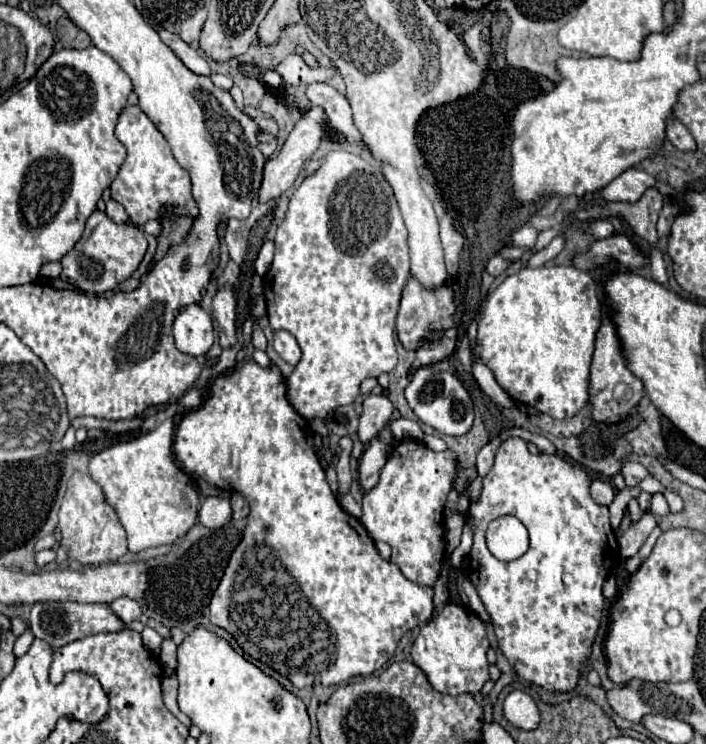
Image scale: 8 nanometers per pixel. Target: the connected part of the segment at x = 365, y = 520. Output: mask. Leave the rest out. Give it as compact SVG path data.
M418 441L398 443L380 473L378 485L374 489L366 491L366 495L362 499L362 519L360 521L366 527L366 531L370 533L370 537L374 541L378 541L378 539L386 541L392 547L392 561L400 567L400 571L410 581L416 581L420 585L432 585L438 579L443 565L446 551L444 505L446 505L448 493L454 489L456 461L458 461L458 455L450 449L436 453Z

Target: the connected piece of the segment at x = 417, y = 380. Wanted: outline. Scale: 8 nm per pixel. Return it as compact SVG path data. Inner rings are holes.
M420 367L412 373L410 383L404 389L404 397L416 417L444 435L464 435L472 427L474 421L474 403L458 381L456 375L450 371L434 371L432 367Z

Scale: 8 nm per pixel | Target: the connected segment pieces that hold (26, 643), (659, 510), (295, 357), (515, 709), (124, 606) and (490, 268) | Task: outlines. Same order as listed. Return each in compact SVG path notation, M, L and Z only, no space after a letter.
M26 629L14 643L14 655L22 657L22 653L26 653L26 649L30 649L32 641L34 641L34 633L30 629Z
M662 493L652 495L652 513L654 513L654 515L668 515L668 513L670 513L668 503L666 503L666 499L664 499Z
M276 331L274 333L274 341L272 341L272 347L276 349L276 353L290 365L296 365L300 361L300 347L294 339L292 333L288 331Z
M506 699L504 701L504 715L514 725L532 725L540 721L540 711L534 699Z
M120 597L112 603L112 609L114 613L118 613L118 617L122 617L122 621L126 623L132 623L136 621L140 615L142 615L142 607L136 599L130 599L130 597Z
M496 253L496 255L488 261L486 271L488 271L490 275L498 277L498 275L504 275L504 273L506 273L506 269L508 269L510 265L512 265L512 259L504 259L500 253Z

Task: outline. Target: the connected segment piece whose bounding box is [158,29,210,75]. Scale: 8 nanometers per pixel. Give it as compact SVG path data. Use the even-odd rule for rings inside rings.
M160 29L160 39L176 53L176 57L196 75L210 75L210 65L206 63L206 59L202 59L188 43L184 43L178 35L168 33L166 29Z

